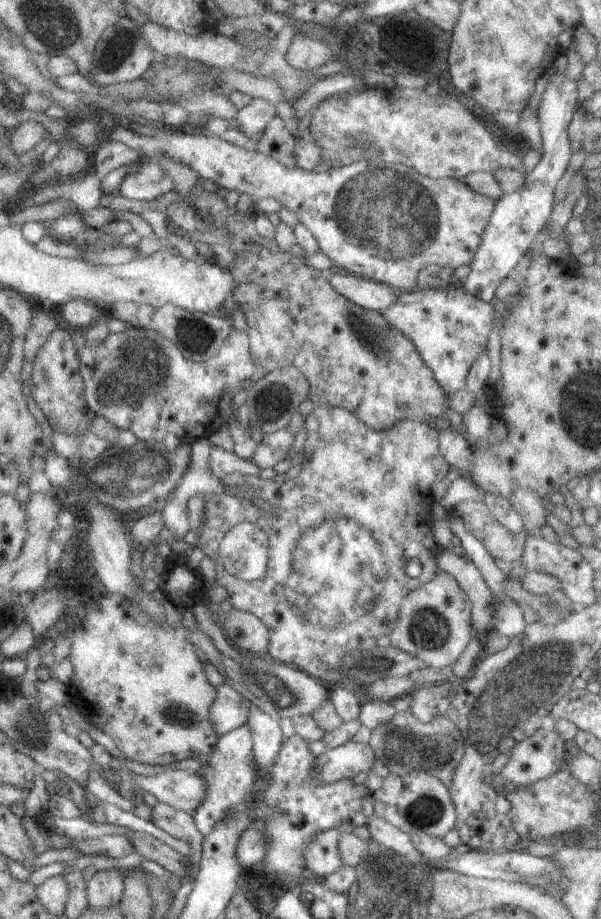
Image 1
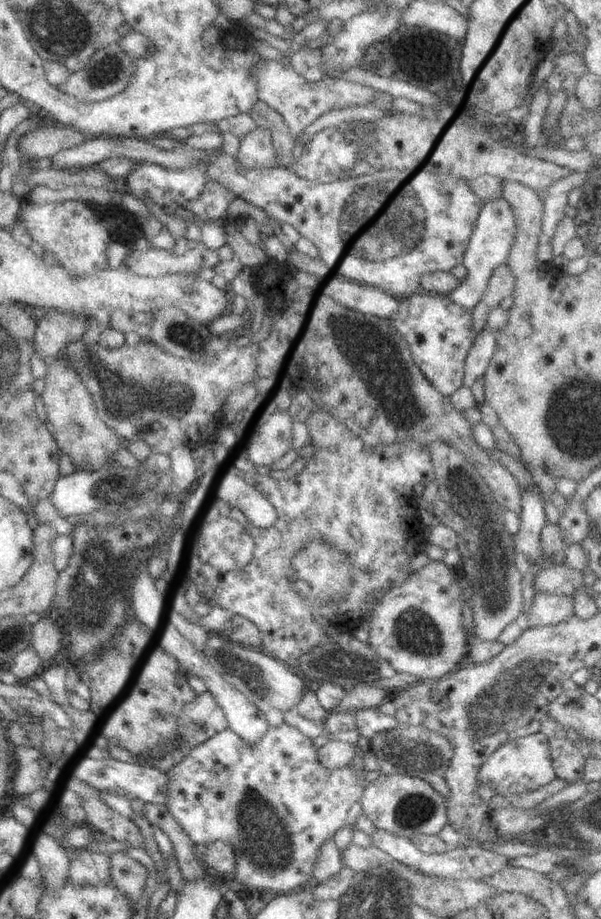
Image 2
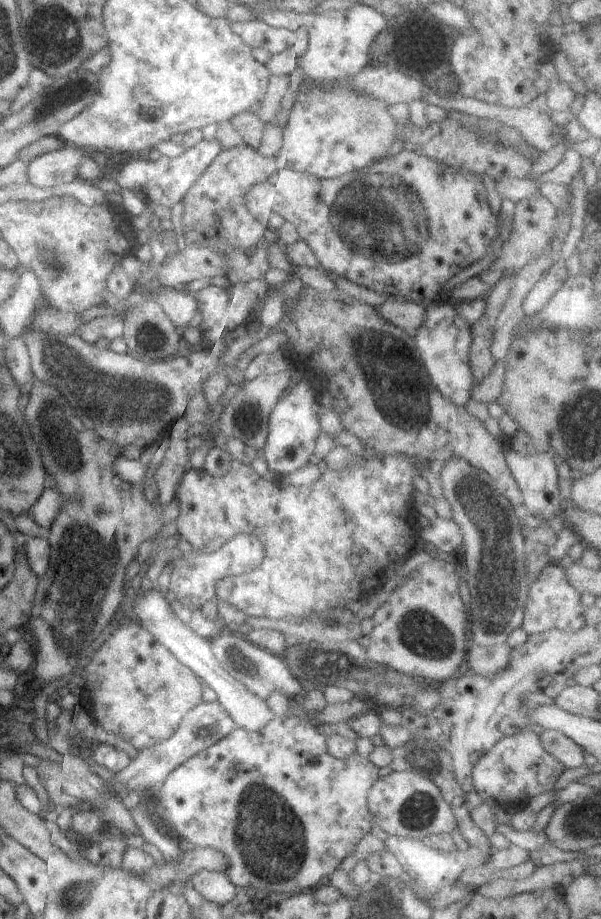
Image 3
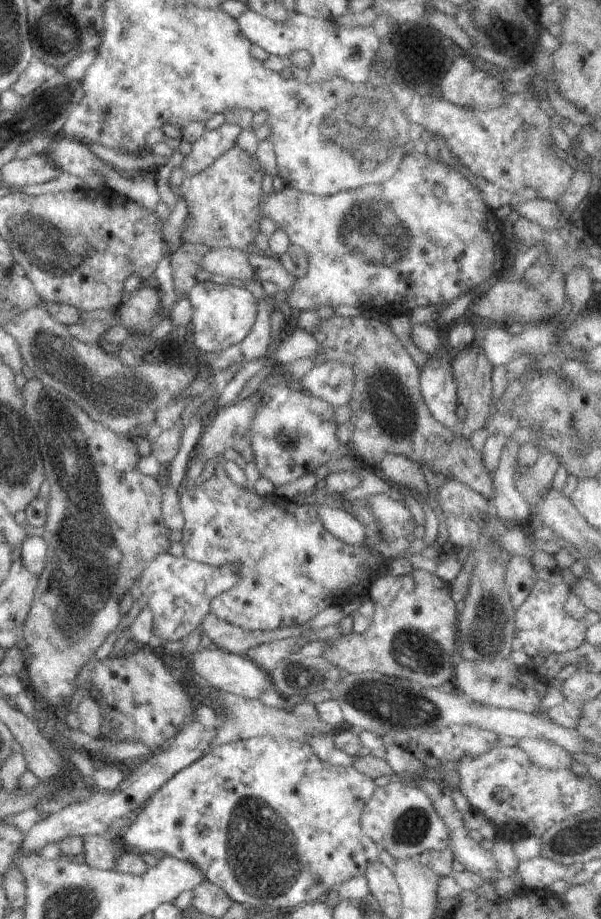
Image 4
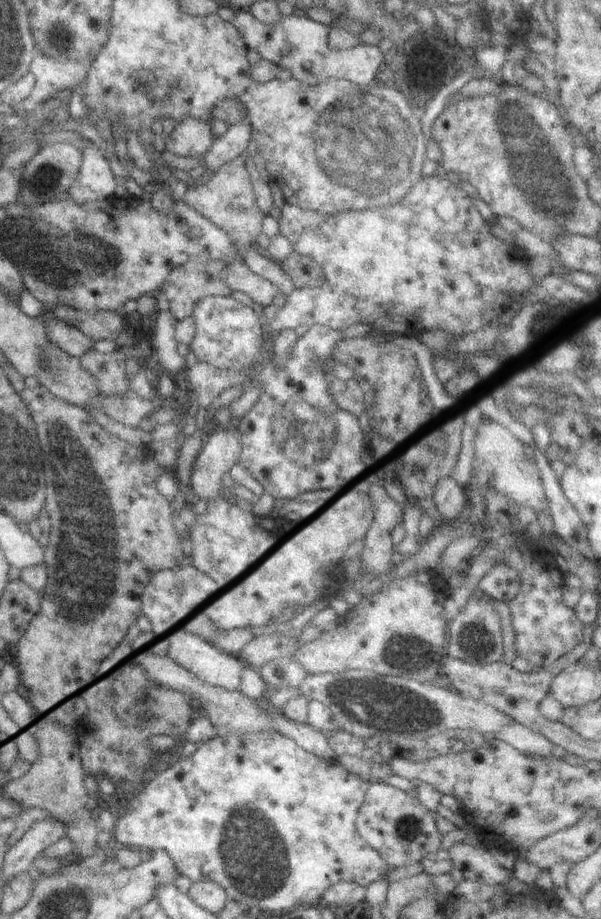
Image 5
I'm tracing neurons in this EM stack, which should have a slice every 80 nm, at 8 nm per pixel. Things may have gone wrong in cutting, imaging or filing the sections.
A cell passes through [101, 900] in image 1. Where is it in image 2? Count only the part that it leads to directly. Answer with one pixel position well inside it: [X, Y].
[90, 868]

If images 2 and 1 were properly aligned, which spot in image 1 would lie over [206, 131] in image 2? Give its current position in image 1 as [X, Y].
[193, 124]

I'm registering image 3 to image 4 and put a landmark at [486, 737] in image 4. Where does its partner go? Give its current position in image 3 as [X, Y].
[489, 728]

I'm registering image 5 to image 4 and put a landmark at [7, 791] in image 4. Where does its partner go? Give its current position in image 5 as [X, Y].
[2, 784]

